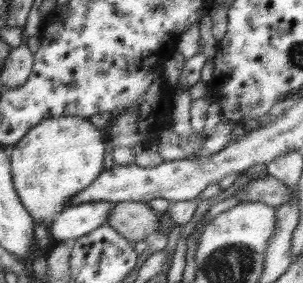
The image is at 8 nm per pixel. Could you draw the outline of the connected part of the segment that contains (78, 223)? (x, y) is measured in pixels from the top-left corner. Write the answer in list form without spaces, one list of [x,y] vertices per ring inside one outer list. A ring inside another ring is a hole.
[[[90,201],[64,208],[52,220],[49,227],[55,241],[77,240],[107,223],[108,214],[114,203],[110,201]]]

